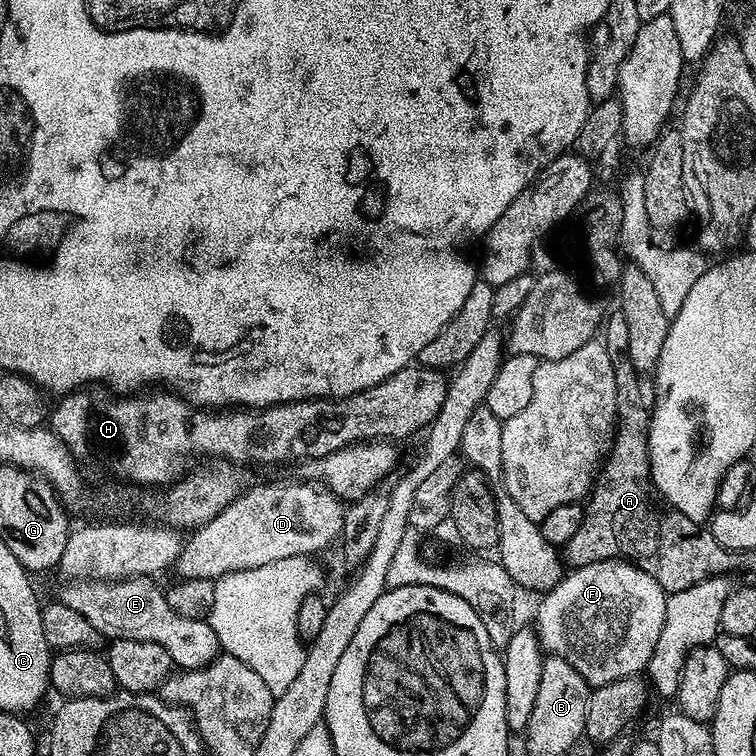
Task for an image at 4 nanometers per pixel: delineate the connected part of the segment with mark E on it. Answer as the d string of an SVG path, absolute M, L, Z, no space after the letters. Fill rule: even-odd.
M130 576L127 580L93 580L91 582L72 582L67 586L62 602L70 606L70 610L78 610L94 630L100 632L101 637L112 640L145 640L154 642L170 654L173 665L177 669L204 668L211 660L216 659L221 651L220 642L211 624L207 620L195 620L194 618L182 618L170 610L170 602L164 597L165 589L156 585L155 579L147 576Z

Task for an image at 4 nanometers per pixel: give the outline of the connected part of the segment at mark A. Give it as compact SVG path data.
M612 310L612 313L609 311L602 324L602 339L610 354L610 362L614 366L616 375L616 435L612 438L612 450L596 473L596 479L587 497L582 526L578 526L574 538L570 538L570 542L563 545L562 556L573 569L584 568L587 564L597 564L603 560L635 562L641 570L656 579L658 586L662 586L665 593L671 594L678 590L686 590L711 576L732 574L739 564L748 568L752 564L753 557L724 548L712 537L711 531L703 523L686 518L686 514L682 514L677 508L672 508L665 502L663 494L653 486L650 454L647 452L650 412L640 395L636 367L630 362L629 338L630 334L626 331L626 318L618 310Z

